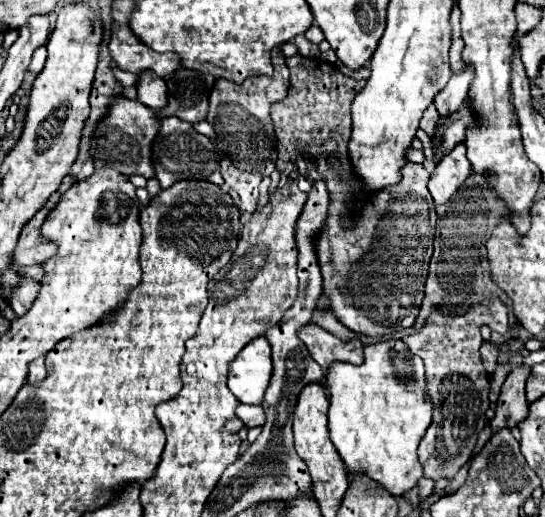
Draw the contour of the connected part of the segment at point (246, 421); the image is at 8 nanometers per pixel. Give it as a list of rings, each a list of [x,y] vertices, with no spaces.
[[[239,405],[237,411],[235,411],[235,415],[243,421],[243,425],[247,429],[259,427],[265,421],[265,413],[263,413],[263,409],[259,405],[249,405],[249,407],[247,405]]]

